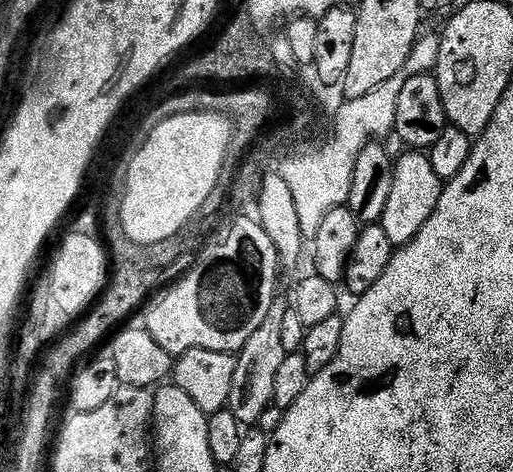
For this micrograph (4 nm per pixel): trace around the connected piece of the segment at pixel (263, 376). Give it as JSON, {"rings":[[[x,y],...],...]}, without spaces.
{"rings":[[[277,297],[269,307],[269,314],[264,324],[257,329],[257,333],[253,333],[249,337],[249,341],[238,352],[237,370],[233,375],[233,384],[226,408],[244,427],[256,426],[262,413],[273,405],[274,380],[277,377],[279,366],[289,354],[282,344],[282,322],[285,321],[285,313],[288,309],[288,300]]]}

